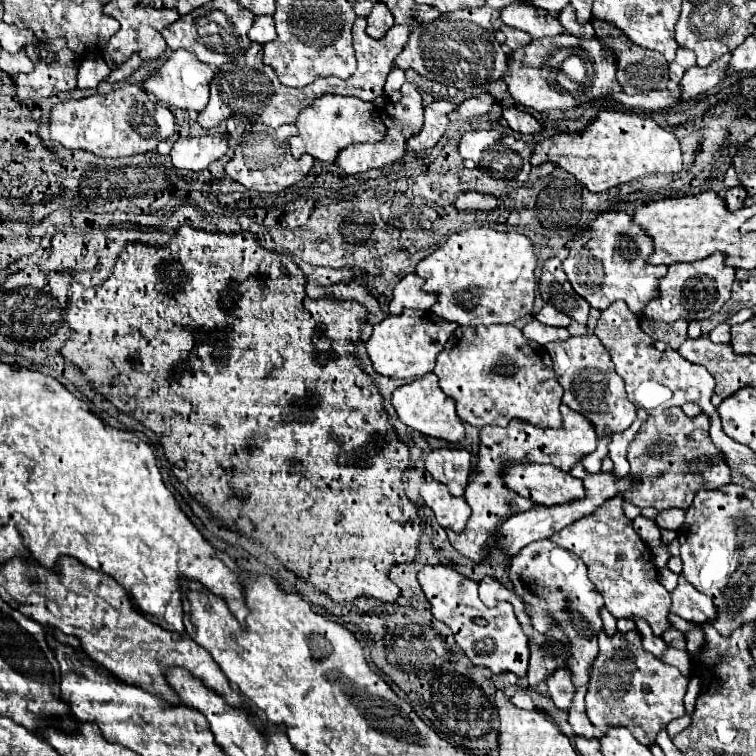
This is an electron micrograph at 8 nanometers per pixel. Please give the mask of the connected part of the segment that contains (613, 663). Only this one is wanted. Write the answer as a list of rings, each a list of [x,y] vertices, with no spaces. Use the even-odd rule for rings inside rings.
[[[604,630],[598,634],[600,652],[592,662],[588,692],[586,692],[586,712],[590,722],[606,732],[606,726],[628,728],[638,742],[644,746],[654,744],[656,734],[670,720],[684,716],[684,694],[688,678],[680,674],[678,668],[664,664],[642,648],[642,636],[638,630],[616,632],[608,636]]]

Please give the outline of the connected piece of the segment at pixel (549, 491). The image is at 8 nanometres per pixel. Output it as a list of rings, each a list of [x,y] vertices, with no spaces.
[[[552,464],[506,466],[504,482],[520,496],[530,498],[542,506],[576,502],[586,496],[580,478],[574,478]]]

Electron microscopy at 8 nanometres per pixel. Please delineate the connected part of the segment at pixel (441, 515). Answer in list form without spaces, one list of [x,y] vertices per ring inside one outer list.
[[[426,482],[420,486],[420,496],[432,508],[436,520],[444,528],[452,528],[454,532],[462,532],[470,518],[470,506],[466,498],[456,498],[442,486],[442,482]]]

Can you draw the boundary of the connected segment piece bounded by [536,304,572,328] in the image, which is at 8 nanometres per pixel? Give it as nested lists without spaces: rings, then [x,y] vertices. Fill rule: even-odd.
[[[548,304],[536,314],[536,320],[540,320],[542,324],[548,324],[548,326],[562,326],[562,328],[568,328],[568,324],[572,322],[570,316],[558,312],[556,308],[552,308]]]

